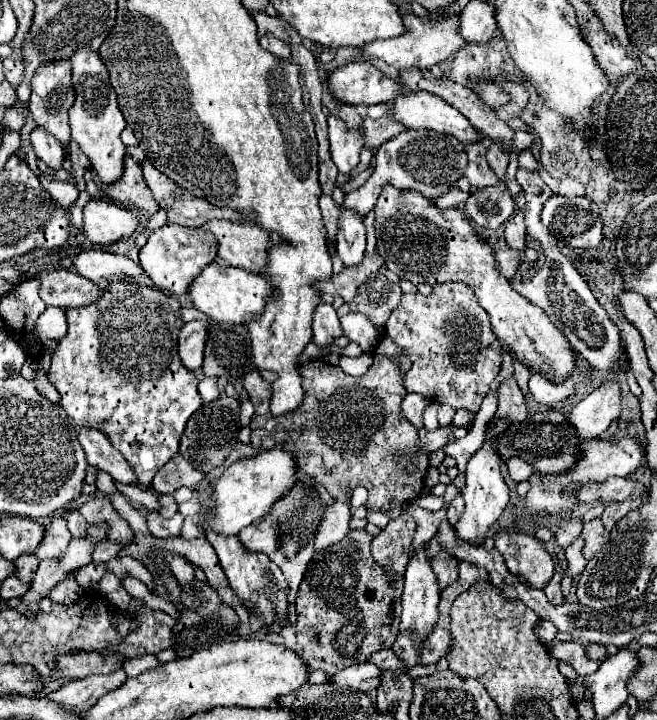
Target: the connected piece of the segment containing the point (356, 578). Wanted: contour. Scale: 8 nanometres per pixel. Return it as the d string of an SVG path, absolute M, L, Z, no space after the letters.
M351 529L349 537L325 553L317 553L297 591L297 655L303 663L333 677L349 665L369 661L375 651L391 647L399 633L403 577L381 569L371 553L371 535L365 529Z

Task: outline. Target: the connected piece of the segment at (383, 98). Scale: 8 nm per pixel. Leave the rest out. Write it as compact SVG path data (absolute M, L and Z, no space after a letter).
M349 63L327 75L331 95L341 103L351 105L377 105L389 103L401 93L401 85L381 75L373 65Z

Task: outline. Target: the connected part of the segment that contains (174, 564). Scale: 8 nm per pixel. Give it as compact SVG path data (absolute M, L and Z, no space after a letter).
M171 555L169 567L171 567L173 575L179 577L177 581L181 581L181 585L185 585L185 589L189 589L189 581L193 581L193 577L195 577L195 565L191 561L187 561L183 555Z

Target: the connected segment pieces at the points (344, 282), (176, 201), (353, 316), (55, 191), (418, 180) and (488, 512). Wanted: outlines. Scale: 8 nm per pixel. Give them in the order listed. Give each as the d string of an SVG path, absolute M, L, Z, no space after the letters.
M379 255L365 257L365 261L361 265L357 265L357 269L343 269L339 275L333 275L327 283L317 283L315 287L327 295L341 295L345 299L345 303L351 303L355 299L357 287L381 265L383 265L383 261Z
M147 159L141 163L141 169L143 169L143 177L149 189L153 191L159 207L167 211L167 219L171 223L195 229L211 219L243 221L243 217L239 213L233 213L231 209L215 207L205 199L193 197L189 191L175 185L169 177L161 175Z
M349 313L341 317L341 327L343 335L349 337L351 341L357 341L365 353L371 353L375 349L379 333L377 327L363 313Z
M45 175L45 177L41 177L41 185L43 185L43 189L51 195L51 199L61 207L61 209L69 209L71 205L73 205L73 201L79 197L79 191L77 191L77 187L73 185L73 183L61 183L61 181L57 181L55 177L51 177L51 175Z
M405 129L375 151L375 173L363 187L345 195L341 209L353 211L361 219L365 219L373 211L381 189L387 183L393 183L397 189L419 191L427 199L437 199L451 187L455 187L455 183L465 175L465 169L467 153L461 141L447 133L437 133L429 129Z
M487 435L487 441L485 445L469 459L467 463L467 471L465 471L465 489L461 491L463 499L465 499L465 511L463 515L457 519L455 523L455 533L457 533L457 539L459 541L465 541L469 545L477 545L481 547L485 543L485 537L487 537L487 531L491 529L491 525L501 517L503 509L507 507L509 503L509 489L501 477L501 459L497 457L493 445L491 445L491 439L493 435Z

